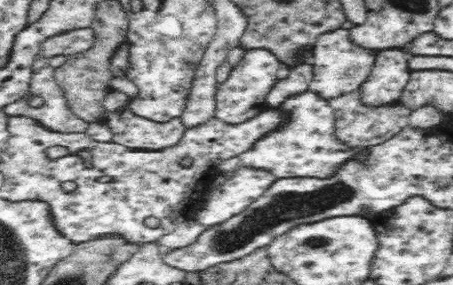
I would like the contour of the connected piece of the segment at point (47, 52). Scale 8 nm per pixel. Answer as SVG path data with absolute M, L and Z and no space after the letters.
M85 28L49 38L41 44L38 55L44 58L67 57L83 50L89 50L95 43L95 37L91 33L90 29Z

